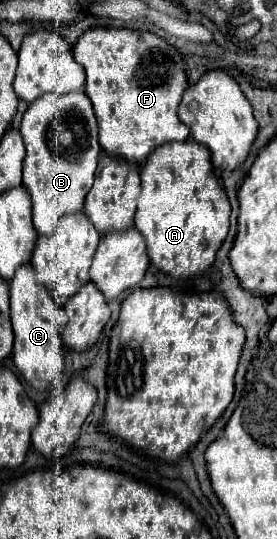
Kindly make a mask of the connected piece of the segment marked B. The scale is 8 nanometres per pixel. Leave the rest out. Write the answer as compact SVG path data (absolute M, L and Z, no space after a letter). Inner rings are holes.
M83 91L63 95L41 95L25 111L21 121L21 135L27 149L23 161L23 185L31 195L33 225L39 235L49 235L57 227L59 217L83 211L85 195L93 185L93 173L97 169L101 145L89 97ZM47 135L73 135L71 147L63 147L69 153L63 157L55 155L47 143Z

